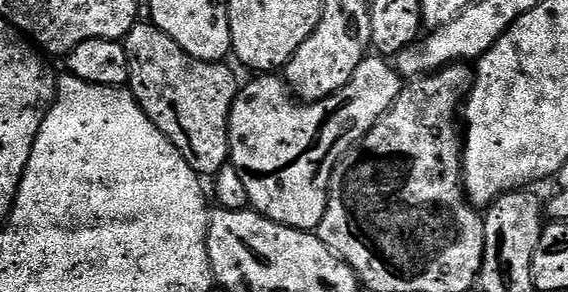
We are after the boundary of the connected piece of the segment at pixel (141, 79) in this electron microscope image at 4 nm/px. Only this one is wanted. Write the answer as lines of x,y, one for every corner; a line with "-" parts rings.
138,22
133,25
123,41
127,50
129,63
130,92
137,99
138,106
155,122
155,126
169,141
177,147
179,154
187,158
187,166
195,170
202,178
212,178
225,164
229,163
229,115
239,91
239,83
233,77
228,63
212,64
199,58
191,58
163,30
159,30
152,22

